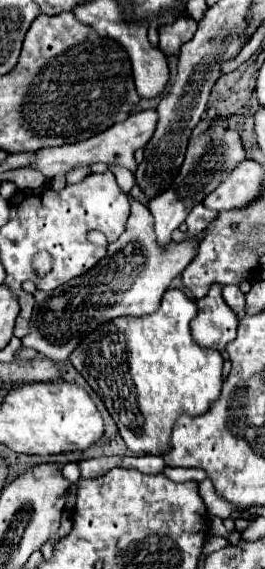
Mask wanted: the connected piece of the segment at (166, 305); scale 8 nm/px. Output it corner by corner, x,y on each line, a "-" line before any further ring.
168,289
158,311
142,317
122,315
108,323
102,323
92,333
88,333
70,355
70,363
104,401
108,413
118,425
122,439
126,441
126,447
134,455
146,453
162,455
168,449
174,421
182,413
186,415
206,413
210,403
220,397
224,359
218,351
200,347
192,339
190,321
194,319
196,311
198,311
196,301
186,297
186,293
182,293
180,289

